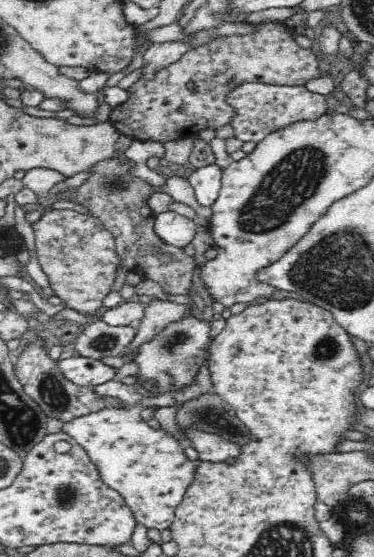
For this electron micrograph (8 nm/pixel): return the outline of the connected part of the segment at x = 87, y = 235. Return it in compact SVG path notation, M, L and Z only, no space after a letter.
M73 209L49 210L37 222L32 223L32 227L38 262L47 274L50 287L55 291L56 296L62 299L69 310L75 310L83 316L98 315L103 310L101 308L103 298L111 292L116 270L120 266L113 233L107 230L97 217Z

